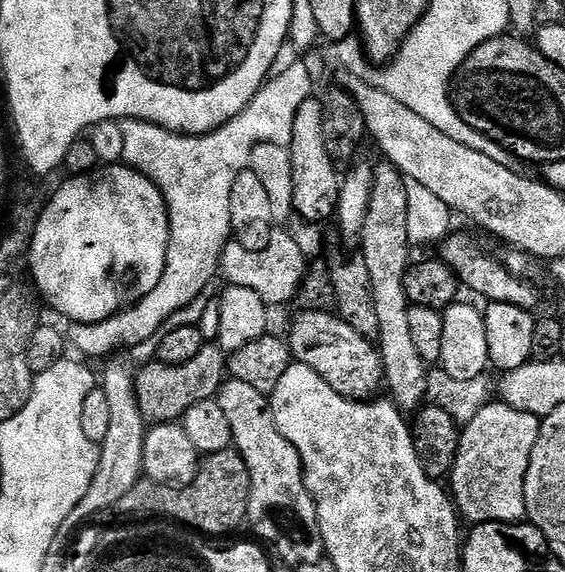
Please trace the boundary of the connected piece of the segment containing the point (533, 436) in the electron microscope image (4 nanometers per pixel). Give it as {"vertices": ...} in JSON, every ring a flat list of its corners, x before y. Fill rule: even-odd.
{"vertices":[[501,402,485,404,461,429,462,437,452,473,452,496,471,525,488,522,516,524,526,520,524,478,538,441,542,420]]}

